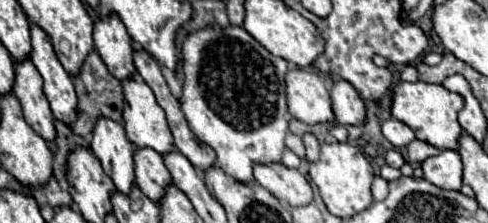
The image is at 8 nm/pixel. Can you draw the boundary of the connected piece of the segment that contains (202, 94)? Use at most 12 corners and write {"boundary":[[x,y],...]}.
{"boundary":[[243,27],[183,43],[181,109],[219,167],[281,163],[287,61]]}

